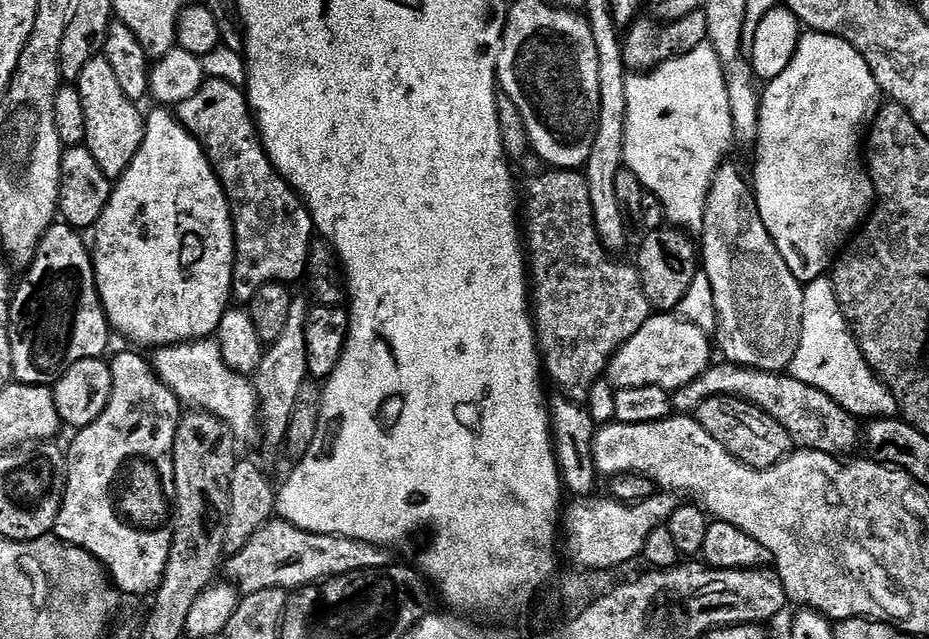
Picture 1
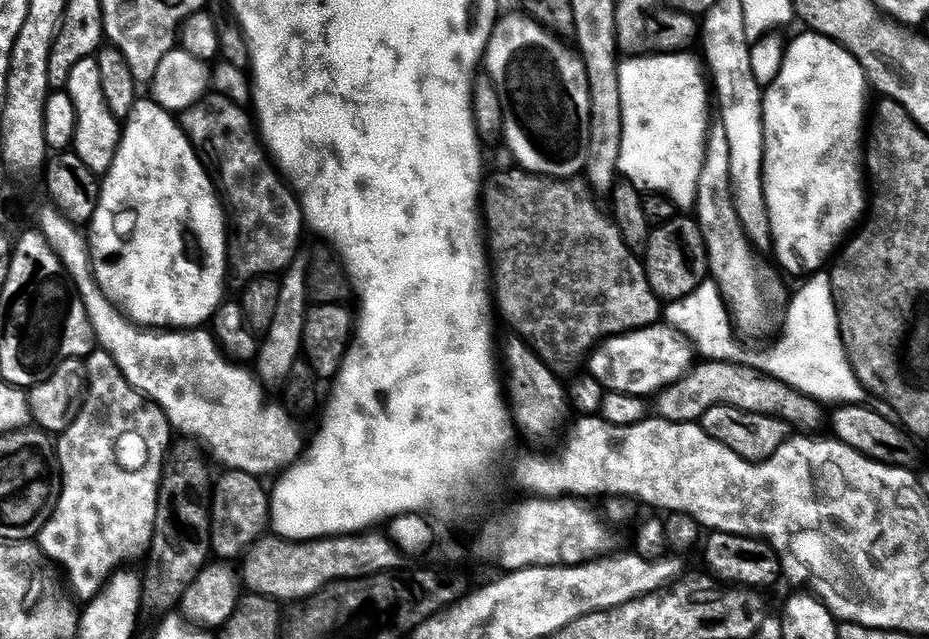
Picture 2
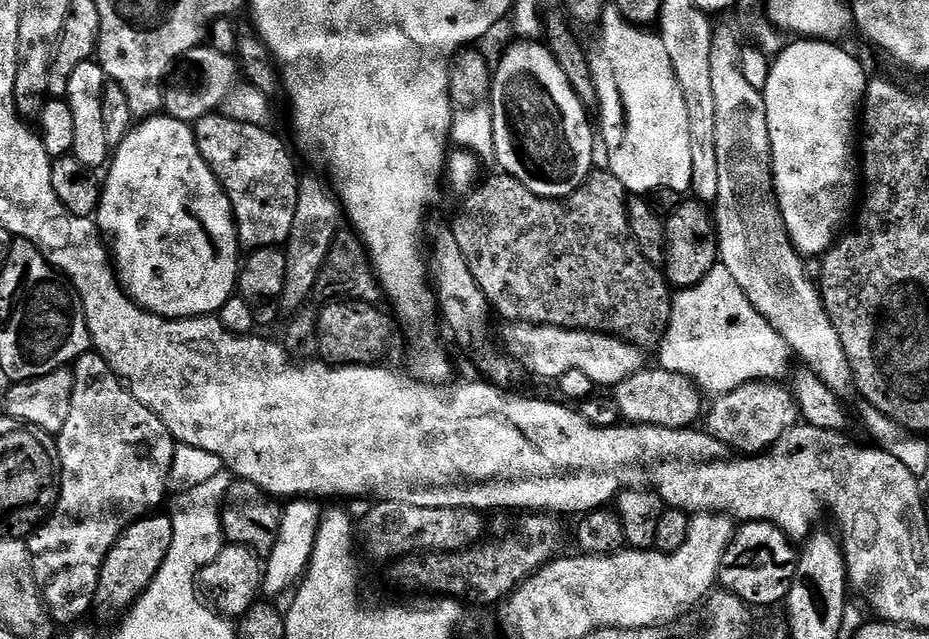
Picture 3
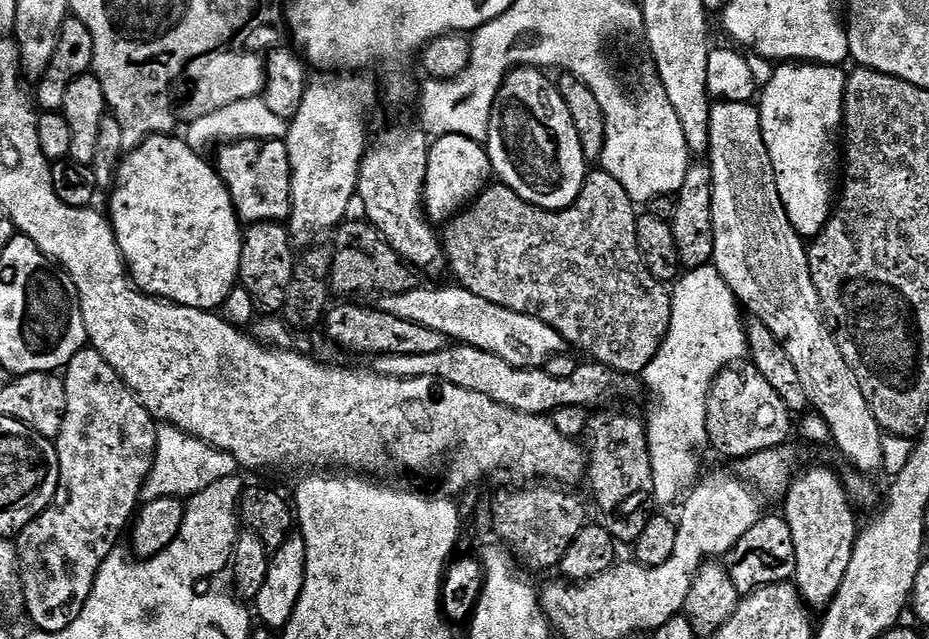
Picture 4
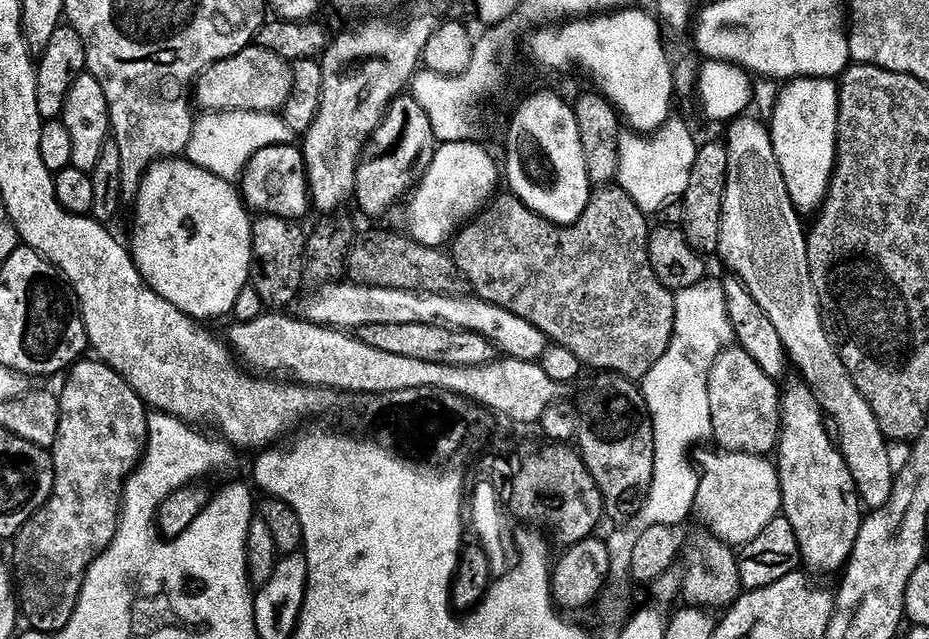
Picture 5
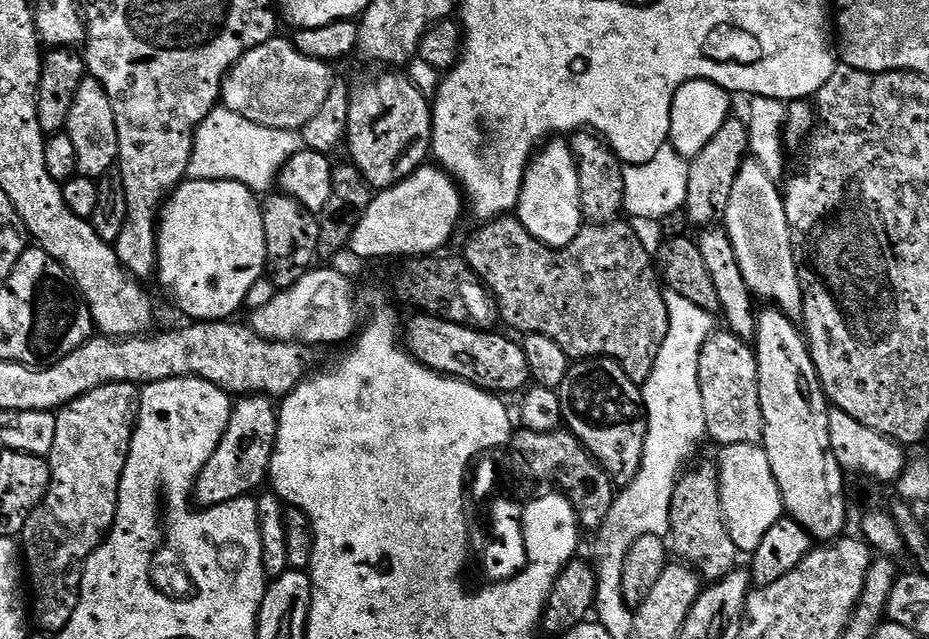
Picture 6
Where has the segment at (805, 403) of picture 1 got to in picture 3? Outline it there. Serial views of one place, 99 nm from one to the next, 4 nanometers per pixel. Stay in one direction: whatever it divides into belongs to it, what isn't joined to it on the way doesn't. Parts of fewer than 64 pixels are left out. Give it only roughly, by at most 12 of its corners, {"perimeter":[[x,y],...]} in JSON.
{"perimeter":[[645,366],[616,385],[629,425],[688,430],[701,419],[691,380]]}

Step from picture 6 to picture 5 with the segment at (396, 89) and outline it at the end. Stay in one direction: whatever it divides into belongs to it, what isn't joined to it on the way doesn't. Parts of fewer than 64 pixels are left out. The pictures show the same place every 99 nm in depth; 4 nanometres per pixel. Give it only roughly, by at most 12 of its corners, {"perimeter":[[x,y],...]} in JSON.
{"perimeter":[[397,96],[364,144],[354,203],[380,216],[432,165],[424,108]]}

